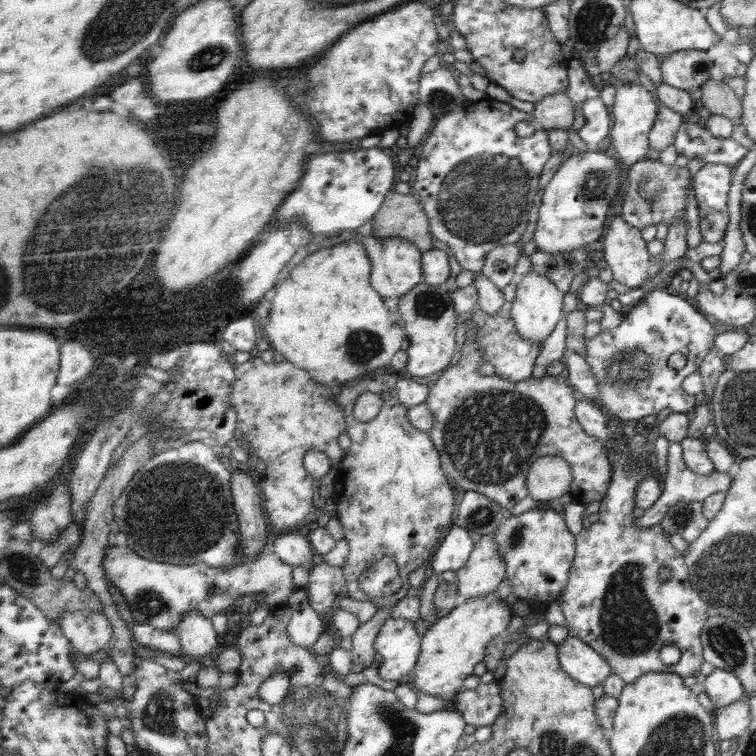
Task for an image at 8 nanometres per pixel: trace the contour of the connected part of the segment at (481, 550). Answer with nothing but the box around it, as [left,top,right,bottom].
[457,536,505,601]

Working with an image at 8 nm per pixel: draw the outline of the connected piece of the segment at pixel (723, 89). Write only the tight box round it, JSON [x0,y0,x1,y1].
[702,80,742,119]

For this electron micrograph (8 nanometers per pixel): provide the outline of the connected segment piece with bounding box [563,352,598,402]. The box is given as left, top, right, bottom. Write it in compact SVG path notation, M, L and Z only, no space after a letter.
M568 352L564 356L564 363L568 369L567 382L571 385L577 395L594 402L598 397L598 382L594 380L590 366L586 364L585 358L576 352Z

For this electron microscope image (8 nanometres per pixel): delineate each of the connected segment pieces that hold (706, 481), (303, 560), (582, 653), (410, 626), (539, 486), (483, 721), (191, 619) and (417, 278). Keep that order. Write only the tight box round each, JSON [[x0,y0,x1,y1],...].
[[634,442,734,528],[273,533,316,570],[558,635,611,687],[376,618,423,680],[528,456,572,502],[452,682,502,728],[176,610,220,661],[303,230,425,298]]

